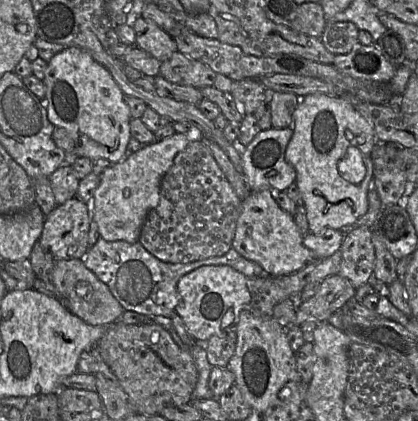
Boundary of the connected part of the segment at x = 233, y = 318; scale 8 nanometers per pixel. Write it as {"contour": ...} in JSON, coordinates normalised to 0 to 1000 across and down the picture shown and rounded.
{"contour":[[[545,629],[481,632],[440,656],[423,672],[428,717],[416,748],[431,755],[455,796],[474,815],[490,815],[512,796],[562,786],[574,746],[600,717],[591,658]]]}

